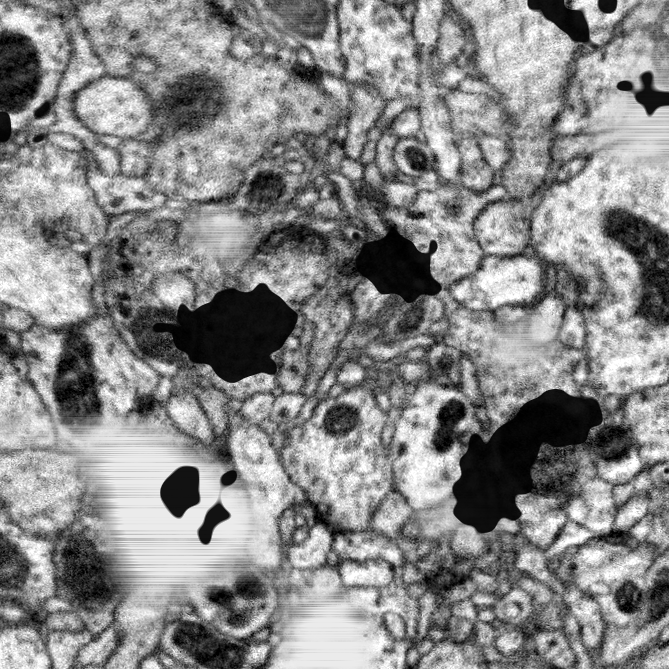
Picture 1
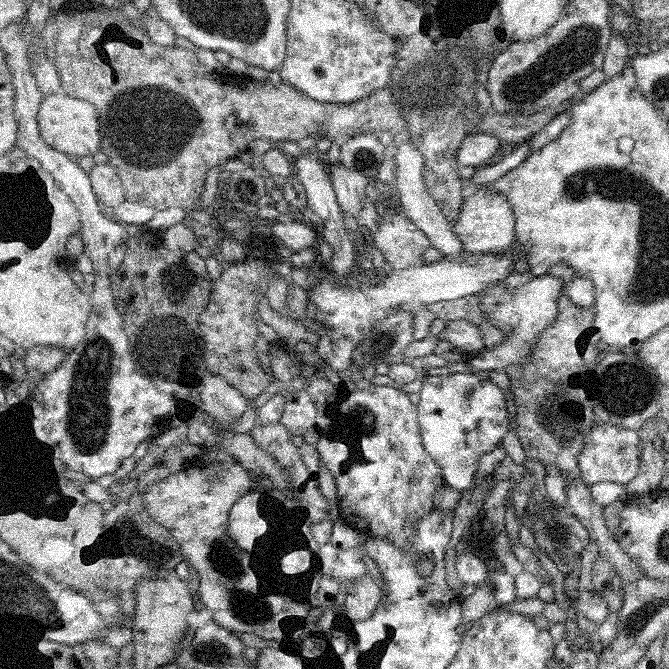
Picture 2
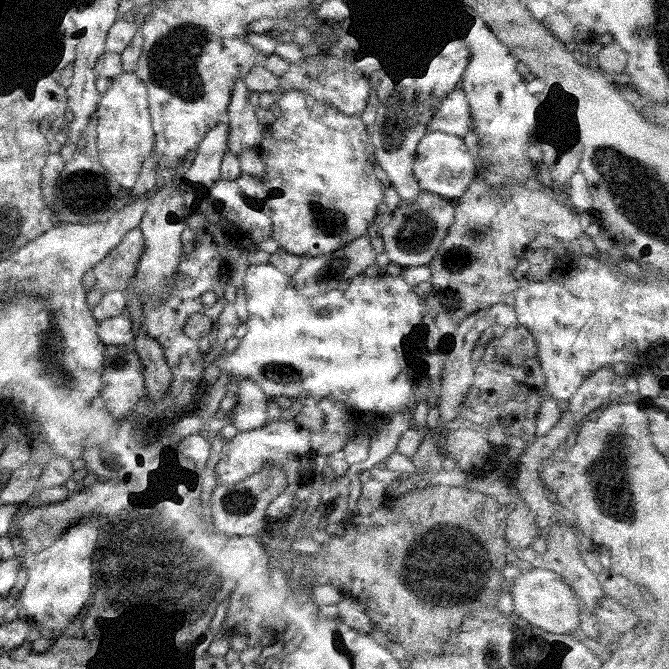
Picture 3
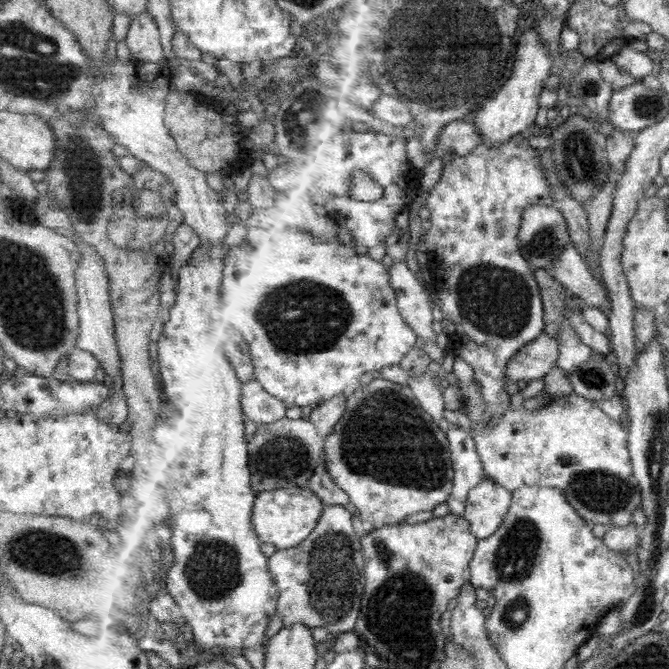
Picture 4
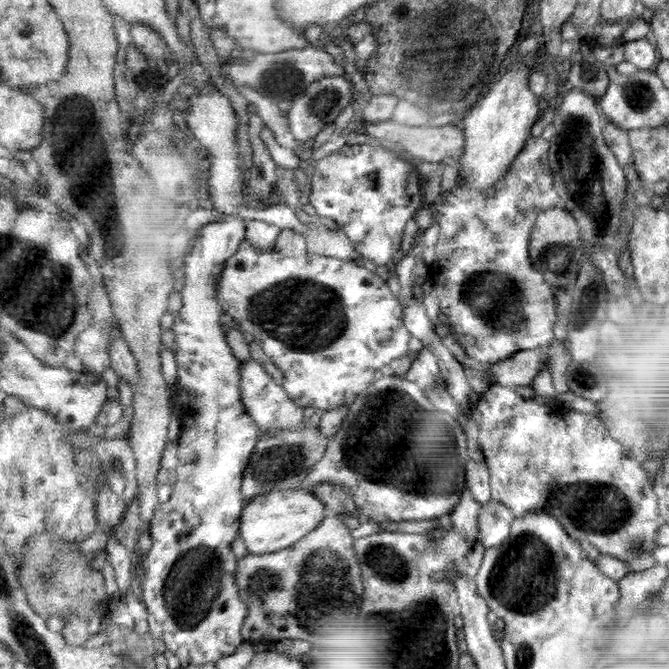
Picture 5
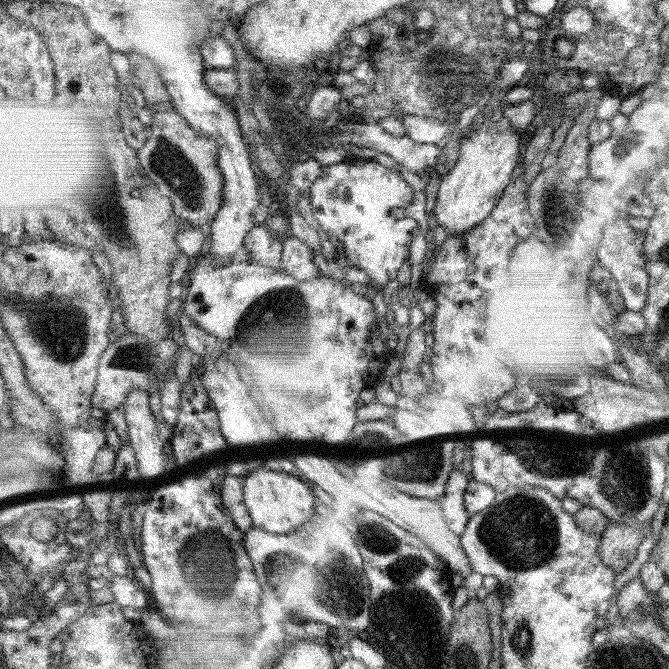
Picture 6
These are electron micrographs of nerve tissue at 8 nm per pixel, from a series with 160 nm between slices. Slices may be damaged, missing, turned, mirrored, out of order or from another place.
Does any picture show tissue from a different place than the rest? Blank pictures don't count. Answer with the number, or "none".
none

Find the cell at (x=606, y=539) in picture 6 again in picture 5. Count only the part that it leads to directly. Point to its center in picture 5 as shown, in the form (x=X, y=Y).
(x=635, y=590)

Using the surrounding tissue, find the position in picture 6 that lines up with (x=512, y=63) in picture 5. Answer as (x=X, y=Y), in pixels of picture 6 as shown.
(x=513, y=99)

